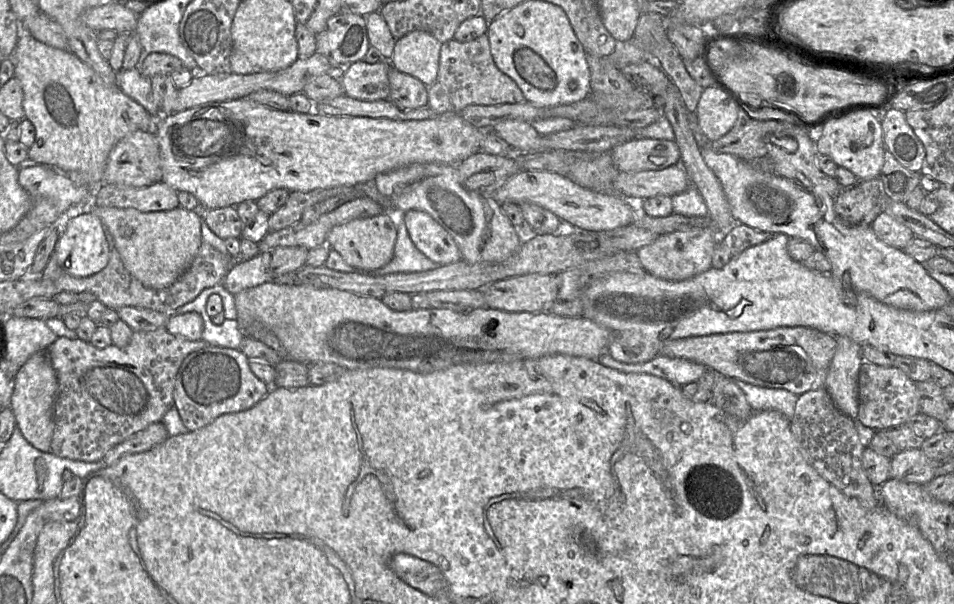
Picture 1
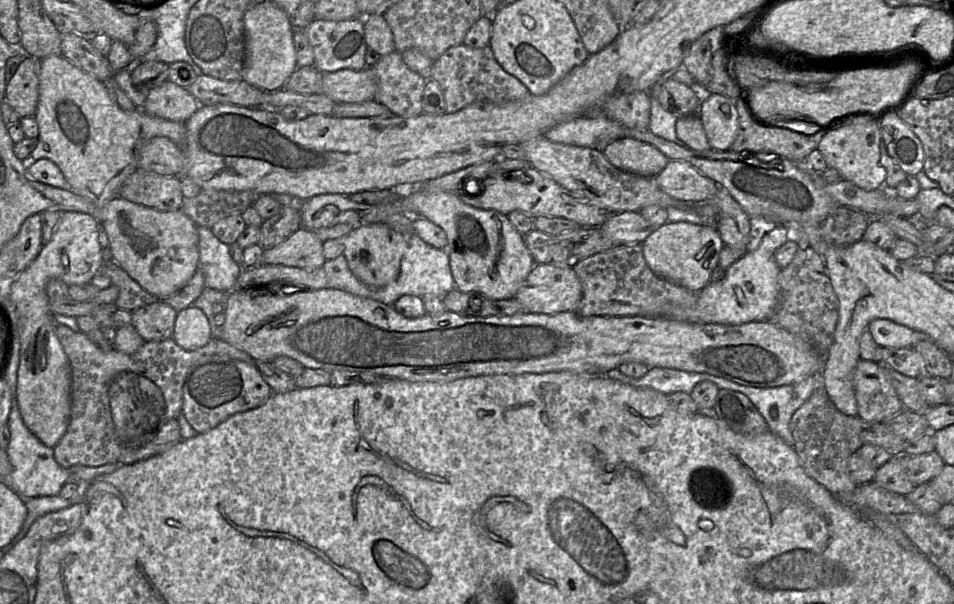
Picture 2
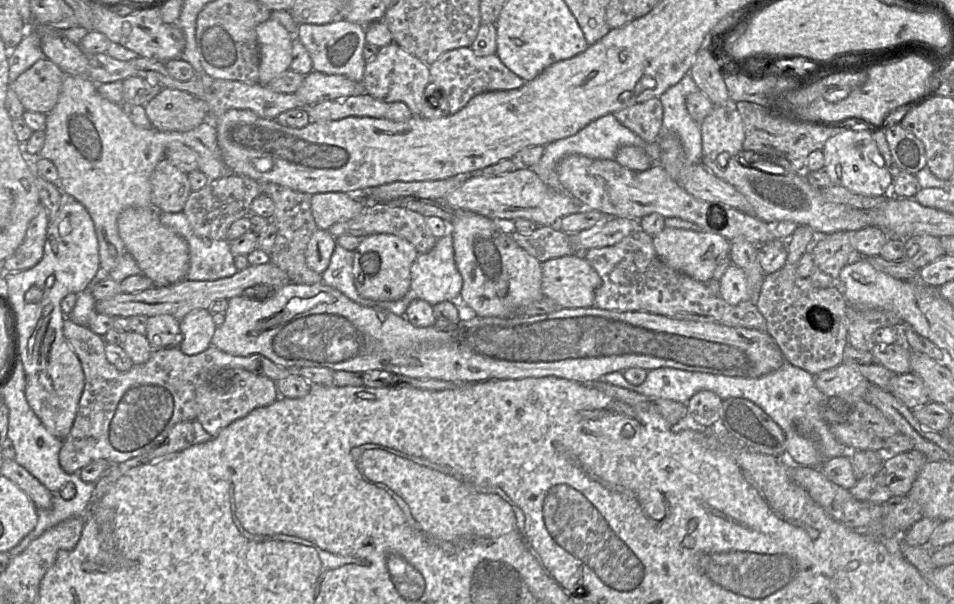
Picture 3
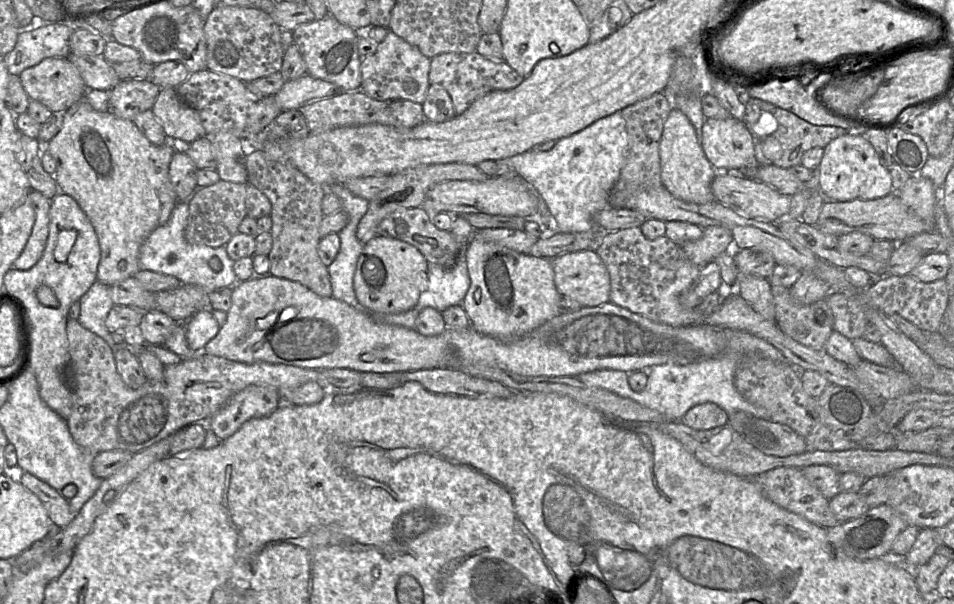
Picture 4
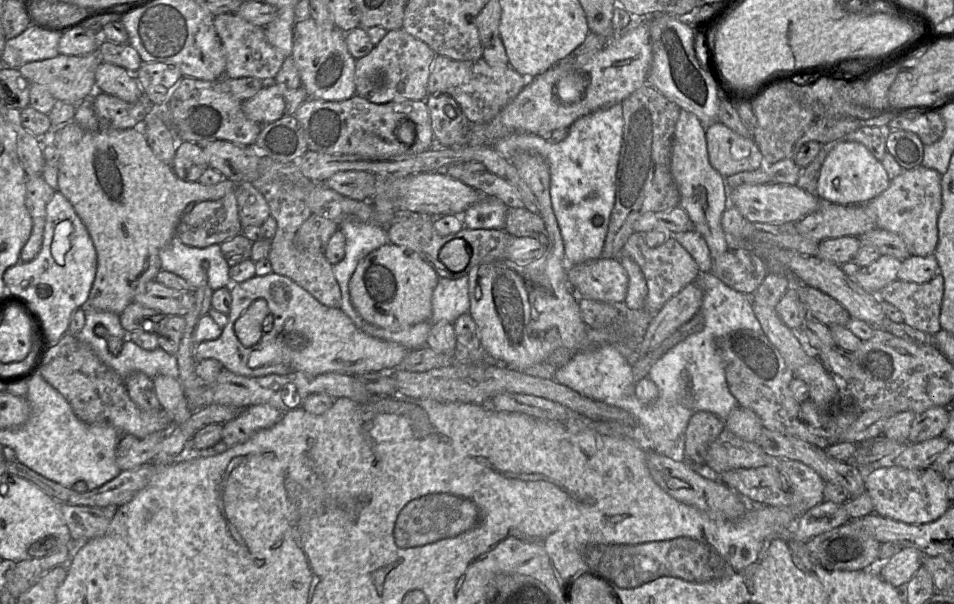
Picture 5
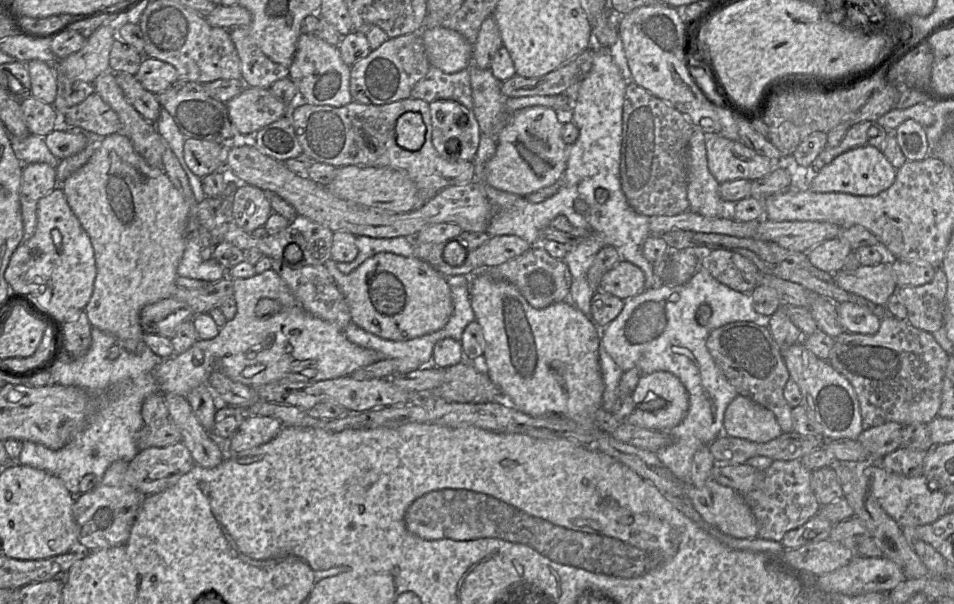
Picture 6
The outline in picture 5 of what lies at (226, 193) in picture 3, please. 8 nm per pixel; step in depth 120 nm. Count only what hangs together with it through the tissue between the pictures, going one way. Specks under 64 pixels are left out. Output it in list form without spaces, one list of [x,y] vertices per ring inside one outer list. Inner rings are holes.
[[[235,191],[218,200],[195,203],[189,213],[184,213],[176,231],[176,236],[183,244],[197,248],[220,245],[239,234],[242,234],[242,224]]]

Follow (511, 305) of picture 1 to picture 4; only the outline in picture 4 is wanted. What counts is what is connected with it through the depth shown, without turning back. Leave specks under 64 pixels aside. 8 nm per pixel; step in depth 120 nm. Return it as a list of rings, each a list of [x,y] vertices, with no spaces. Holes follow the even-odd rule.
[[[596,251],[566,253],[552,259],[554,283],[562,297],[578,302],[582,307],[596,307],[610,299],[610,276]]]

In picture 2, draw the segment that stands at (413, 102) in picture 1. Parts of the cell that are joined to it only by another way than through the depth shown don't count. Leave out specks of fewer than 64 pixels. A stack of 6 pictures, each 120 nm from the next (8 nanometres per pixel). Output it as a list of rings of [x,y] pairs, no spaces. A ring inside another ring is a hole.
[[[399,52],[381,56],[370,68],[377,80],[377,102],[397,116],[412,117],[423,113],[422,95],[427,80],[410,70]]]

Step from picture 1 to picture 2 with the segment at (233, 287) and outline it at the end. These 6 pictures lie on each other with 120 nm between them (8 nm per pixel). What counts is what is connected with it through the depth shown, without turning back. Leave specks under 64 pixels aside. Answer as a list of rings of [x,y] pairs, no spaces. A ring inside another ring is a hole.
[[[301,227],[278,245],[264,249],[260,264],[316,269],[325,262],[323,241],[314,231]]]

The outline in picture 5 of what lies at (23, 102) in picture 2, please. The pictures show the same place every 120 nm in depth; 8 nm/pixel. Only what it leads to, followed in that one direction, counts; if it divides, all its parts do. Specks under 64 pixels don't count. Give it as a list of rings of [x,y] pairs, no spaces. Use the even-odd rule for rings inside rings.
[[[98,47],[98,50],[95,52],[81,56],[59,54],[55,58],[28,62],[21,66],[19,71],[29,83],[43,86],[55,100],[77,105],[93,90],[95,85],[95,72],[101,63],[102,58]]]

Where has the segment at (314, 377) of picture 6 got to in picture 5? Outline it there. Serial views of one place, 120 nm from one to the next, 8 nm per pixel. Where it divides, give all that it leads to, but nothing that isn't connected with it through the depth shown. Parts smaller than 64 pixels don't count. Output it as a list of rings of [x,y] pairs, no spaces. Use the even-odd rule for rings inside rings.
[[[271,272],[230,286],[231,310],[228,322],[219,338],[200,342],[195,348],[196,360],[215,359],[229,371],[246,377],[270,374],[286,375],[301,371],[310,376],[335,372],[363,374],[365,372],[395,371],[406,354],[406,347],[392,341],[370,336],[360,330],[341,308],[321,304],[309,292],[289,277]],[[285,285],[290,292],[287,303],[278,304],[272,297],[272,288]],[[257,299],[264,299],[274,317],[272,329],[262,335],[254,345],[244,346],[235,333],[235,323],[242,313]]]

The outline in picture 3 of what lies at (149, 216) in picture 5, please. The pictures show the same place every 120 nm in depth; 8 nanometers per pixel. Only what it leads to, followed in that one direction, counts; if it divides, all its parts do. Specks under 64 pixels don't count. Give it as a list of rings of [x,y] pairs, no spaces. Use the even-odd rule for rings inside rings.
[[[65,75],[55,107],[46,114],[45,141],[38,157],[50,160],[57,168],[60,190],[67,198],[81,203],[89,212],[99,245],[100,268],[112,271],[126,254],[125,245],[119,236],[117,219],[129,207],[151,207],[150,177],[156,165],[165,158],[167,146],[174,141],[193,149],[198,155],[198,170],[210,180],[232,174],[217,143],[215,122],[205,120],[196,128],[186,131],[159,131],[136,126],[122,110],[122,107],[101,96],[97,85],[87,76]]]

